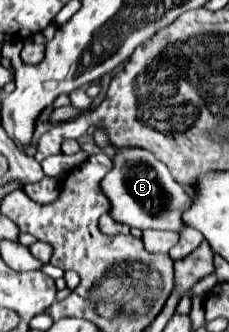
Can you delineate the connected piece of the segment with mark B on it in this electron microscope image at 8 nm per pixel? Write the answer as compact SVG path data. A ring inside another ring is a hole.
M126 148L116 150L114 168L102 180L102 190L112 202L110 214L128 224L130 228L154 228L154 230L174 230L180 232L186 228L182 220L182 212L192 204L192 194L186 192L168 172L168 168L154 158L154 154L142 148Z

